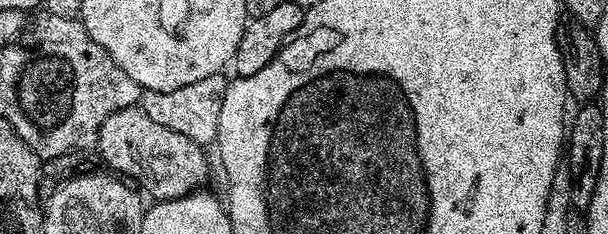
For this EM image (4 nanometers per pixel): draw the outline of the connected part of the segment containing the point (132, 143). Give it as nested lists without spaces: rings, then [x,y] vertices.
[[[140,106],[118,110],[114,114],[110,114],[110,118],[106,118],[106,122],[102,122],[98,137],[99,159],[103,163],[105,160],[113,168],[109,168],[113,173],[123,174],[129,181],[139,185],[145,193],[148,191],[152,195],[153,201],[182,198],[189,196],[191,192],[203,189],[207,185],[204,183],[208,180],[208,160],[204,157],[204,152],[205,149],[199,144],[190,142],[190,138],[186,138],[186,134],[178,134],[178,130],[170,130],[166,126],[161,126],[159,122],[153,122],[150,114],[146,114],[143,107]]]

